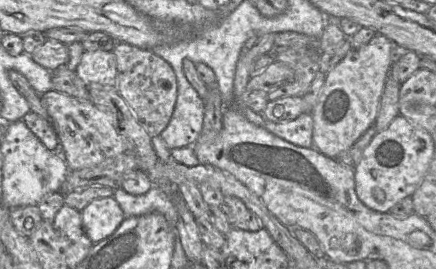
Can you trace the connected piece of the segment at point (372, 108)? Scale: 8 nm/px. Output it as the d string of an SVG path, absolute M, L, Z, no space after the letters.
M376 34L366 45L350 50L344 59L325 75L319 101L312 110L314 148L336 159L374 125L388 71L393 62L393 42L382 34Z

